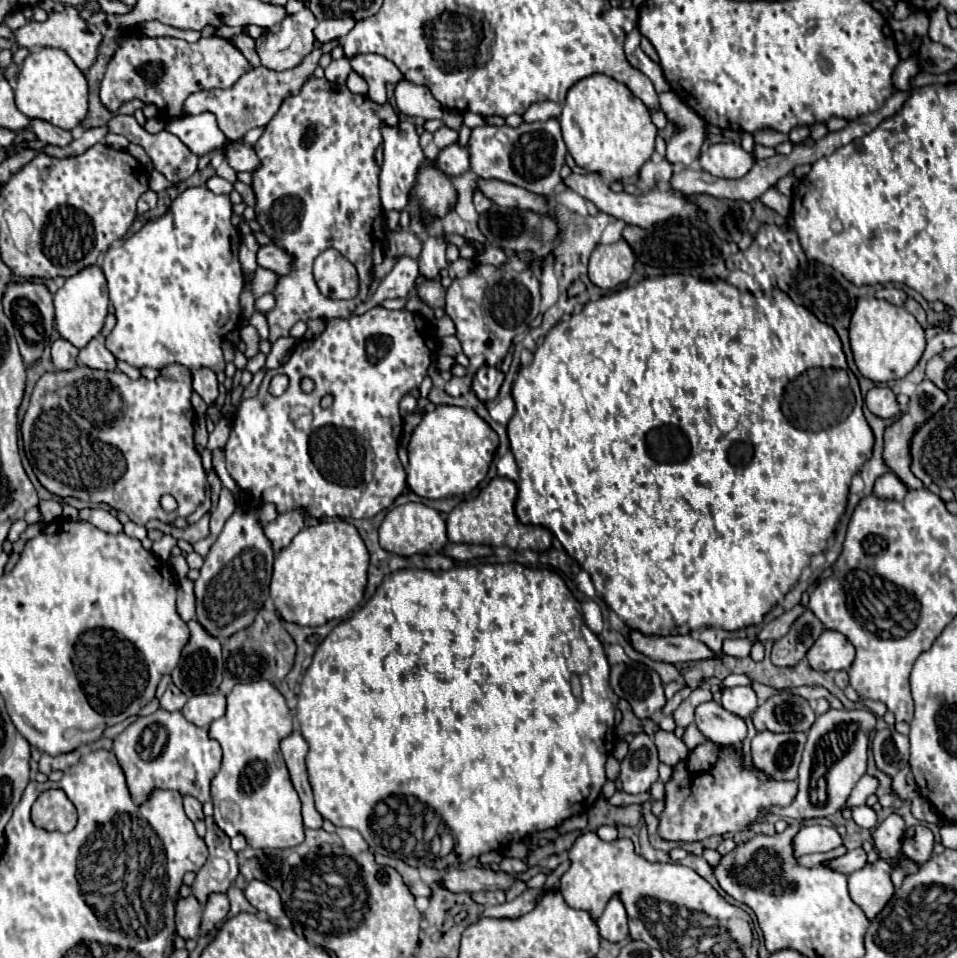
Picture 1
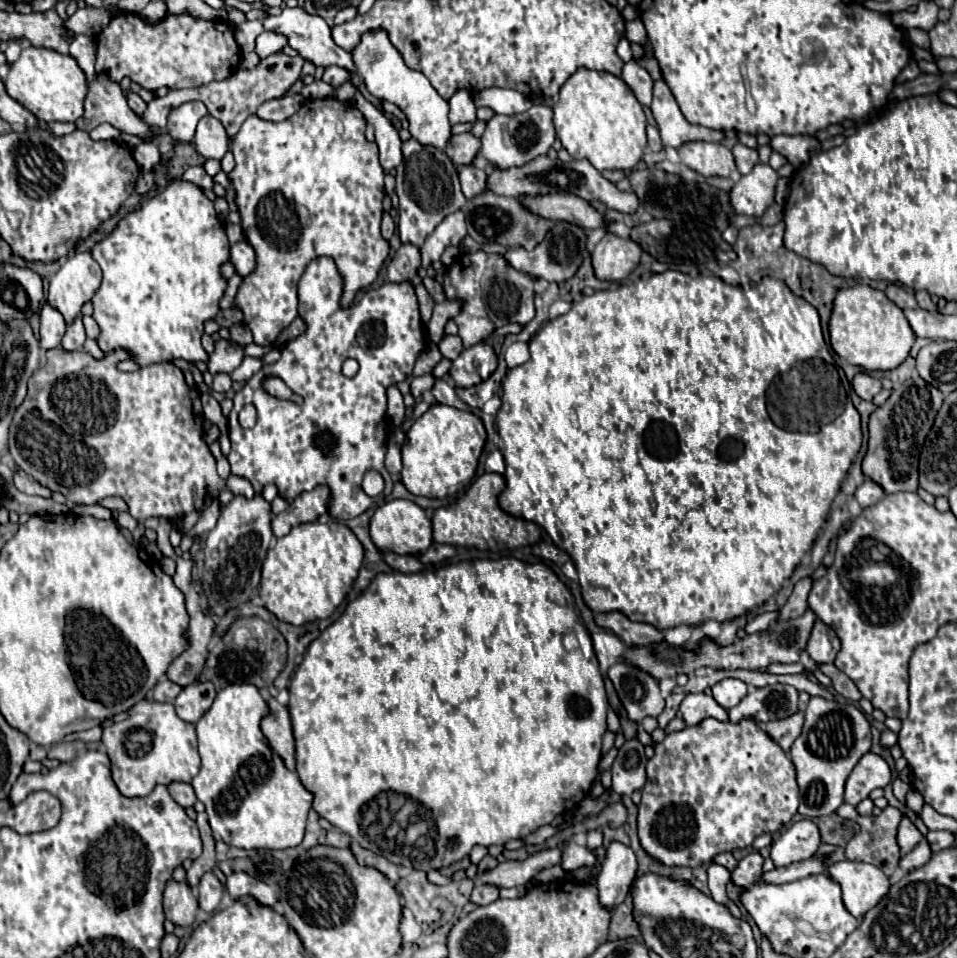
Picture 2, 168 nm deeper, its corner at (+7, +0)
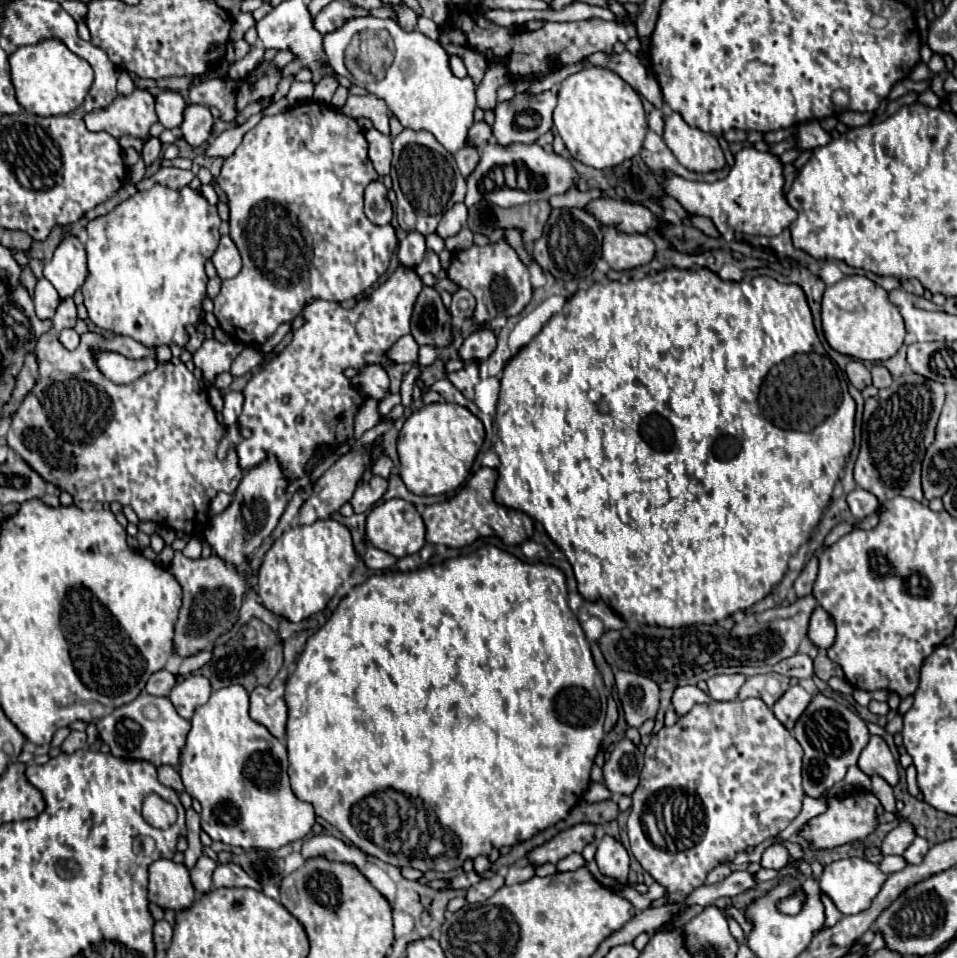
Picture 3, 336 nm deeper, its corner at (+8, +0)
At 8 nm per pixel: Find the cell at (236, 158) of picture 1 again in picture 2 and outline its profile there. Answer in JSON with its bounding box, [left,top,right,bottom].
[193,115,229,159]

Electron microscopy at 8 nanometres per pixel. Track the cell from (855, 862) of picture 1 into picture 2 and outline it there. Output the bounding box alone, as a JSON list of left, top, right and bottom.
[761,857,825,883]

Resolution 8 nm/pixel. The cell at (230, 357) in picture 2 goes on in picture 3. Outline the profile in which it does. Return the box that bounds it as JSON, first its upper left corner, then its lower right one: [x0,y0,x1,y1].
[194,331,244,385]

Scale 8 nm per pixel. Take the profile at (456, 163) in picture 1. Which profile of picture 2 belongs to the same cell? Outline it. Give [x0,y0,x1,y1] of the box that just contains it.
[445,131,481,165]

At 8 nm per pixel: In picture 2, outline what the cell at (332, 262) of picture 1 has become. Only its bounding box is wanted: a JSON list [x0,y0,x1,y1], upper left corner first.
[227,257,423,519]

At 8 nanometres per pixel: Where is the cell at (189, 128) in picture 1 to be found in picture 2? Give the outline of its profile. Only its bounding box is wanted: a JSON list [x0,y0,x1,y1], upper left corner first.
[167,101,207,141]

